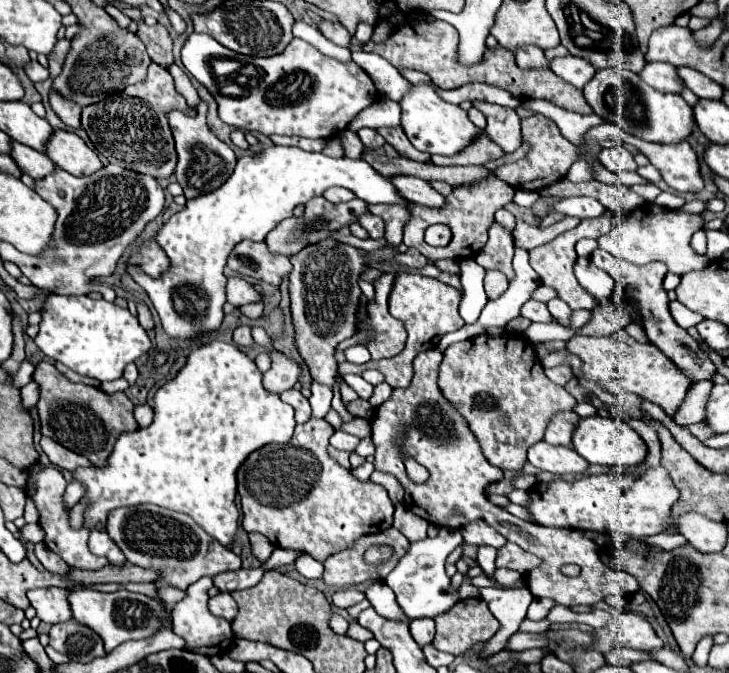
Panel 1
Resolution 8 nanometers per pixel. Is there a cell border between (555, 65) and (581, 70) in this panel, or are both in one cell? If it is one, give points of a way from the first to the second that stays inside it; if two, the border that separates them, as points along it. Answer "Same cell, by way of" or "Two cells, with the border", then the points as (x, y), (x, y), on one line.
Same cell, by way of (582, 68)

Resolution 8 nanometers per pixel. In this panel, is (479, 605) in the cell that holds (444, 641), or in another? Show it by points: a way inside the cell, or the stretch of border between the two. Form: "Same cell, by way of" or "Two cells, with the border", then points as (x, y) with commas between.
Same cell, by way of (445, 644)

